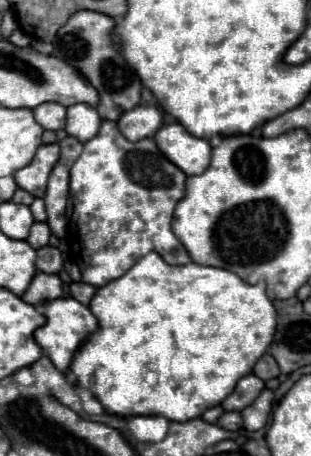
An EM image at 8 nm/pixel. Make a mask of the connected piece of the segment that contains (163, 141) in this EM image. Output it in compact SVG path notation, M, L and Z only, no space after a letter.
M166 124L154 136L164 156L176 164L186 176L202 174L210 164L210 144L182 128L182 124Z

